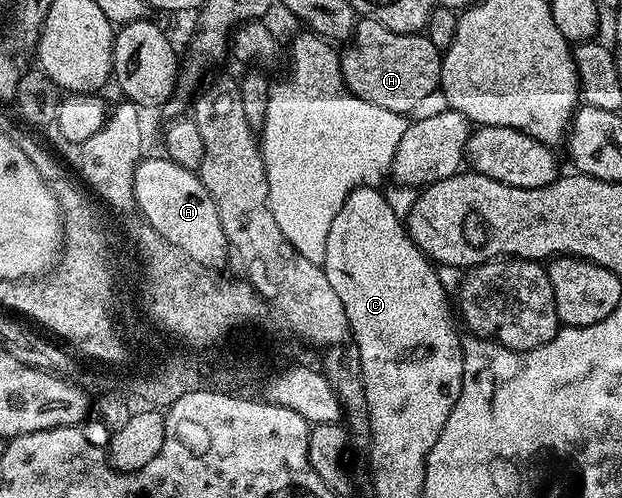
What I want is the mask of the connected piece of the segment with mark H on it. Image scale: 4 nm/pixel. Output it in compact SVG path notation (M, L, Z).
M362 17L355 22L350 45L347 51L341 52L342 73L346 88L356 97L380 105L381 108L409 116L413 107L420 106L433 91L435 94L439 90L442 81L443 52L438 51L436 45L432 45L432 41L428 41L425 33L396 33L380 25L380 21Z

